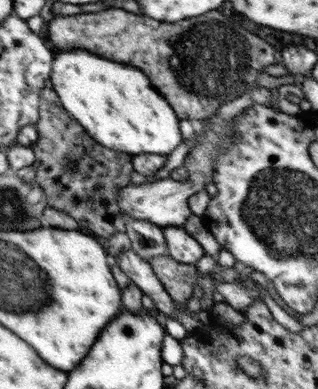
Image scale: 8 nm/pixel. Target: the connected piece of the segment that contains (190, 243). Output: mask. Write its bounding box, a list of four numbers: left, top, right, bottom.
[163,226,205,265]

